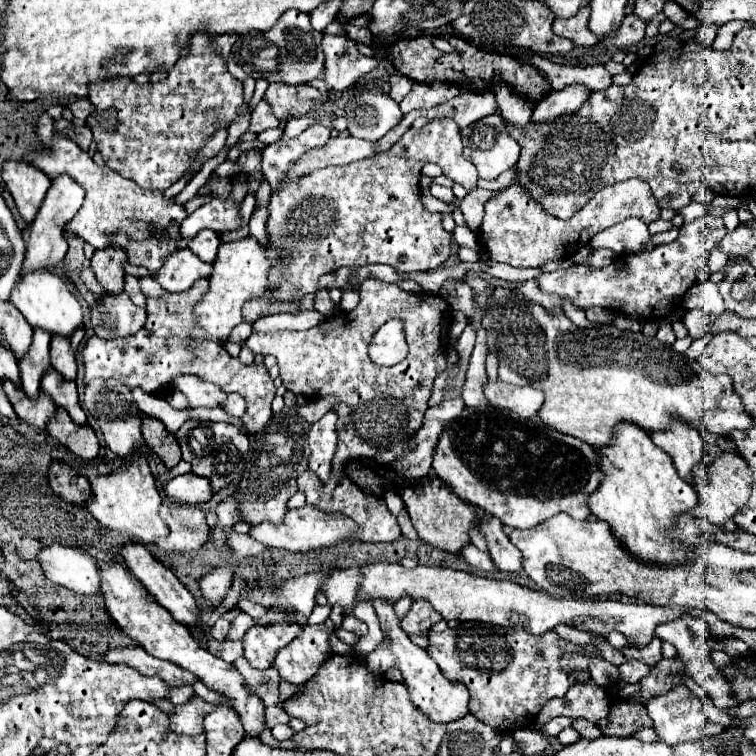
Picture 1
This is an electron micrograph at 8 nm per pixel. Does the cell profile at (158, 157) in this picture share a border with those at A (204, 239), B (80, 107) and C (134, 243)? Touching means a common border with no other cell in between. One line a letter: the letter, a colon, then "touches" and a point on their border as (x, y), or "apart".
A: apart
B: touches (92, 111)
C: touches (131, 179)

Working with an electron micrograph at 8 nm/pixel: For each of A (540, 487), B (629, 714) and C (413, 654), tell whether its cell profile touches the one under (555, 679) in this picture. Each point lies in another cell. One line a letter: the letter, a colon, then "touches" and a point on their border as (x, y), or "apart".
A: apart
B: touches (558, 696)
C: touches (450, 679)

